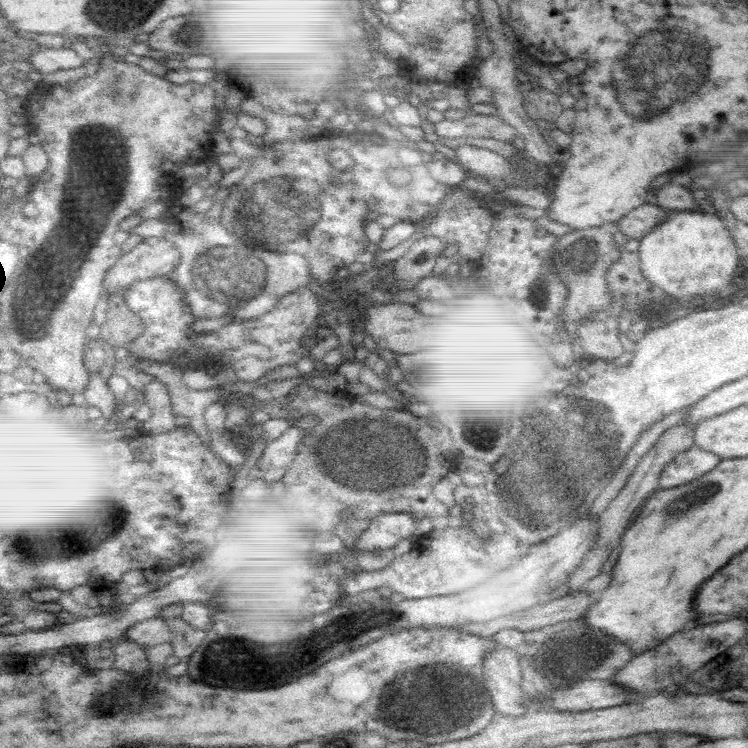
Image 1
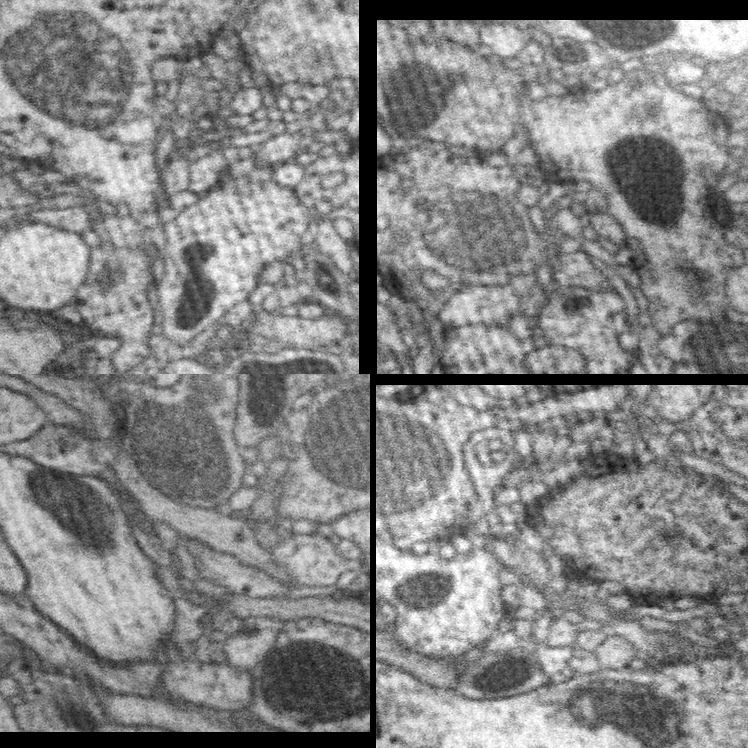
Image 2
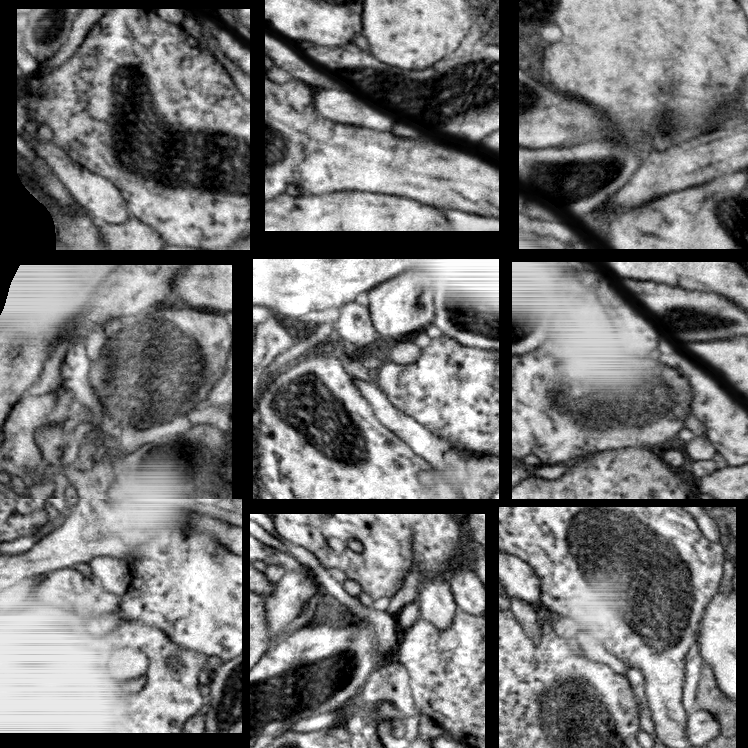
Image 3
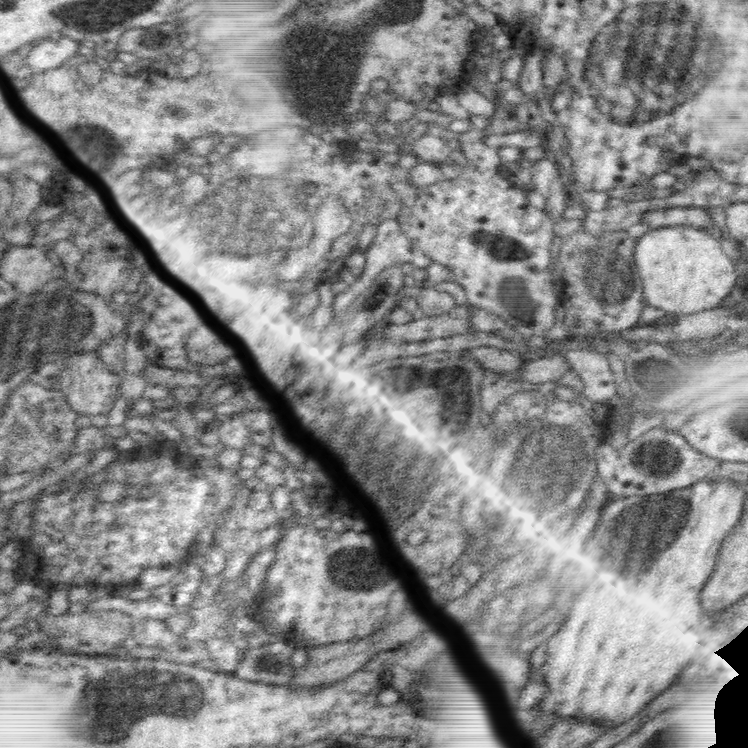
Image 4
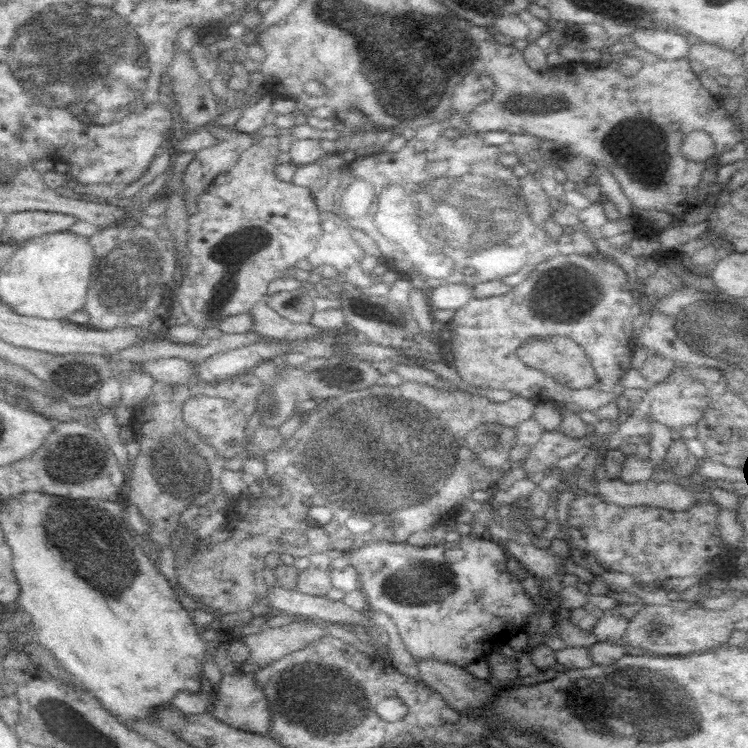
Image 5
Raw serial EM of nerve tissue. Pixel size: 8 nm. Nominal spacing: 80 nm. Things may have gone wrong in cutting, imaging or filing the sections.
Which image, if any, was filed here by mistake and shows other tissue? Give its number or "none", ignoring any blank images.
3

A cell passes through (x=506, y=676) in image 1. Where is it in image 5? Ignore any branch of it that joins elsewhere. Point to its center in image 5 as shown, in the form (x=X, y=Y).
(x=273, y=643)

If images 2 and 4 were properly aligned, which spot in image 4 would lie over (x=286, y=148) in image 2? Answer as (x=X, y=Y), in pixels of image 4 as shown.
(x=430, y=147)

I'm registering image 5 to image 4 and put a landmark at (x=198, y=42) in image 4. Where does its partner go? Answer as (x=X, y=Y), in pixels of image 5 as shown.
(x=526, y=38)

